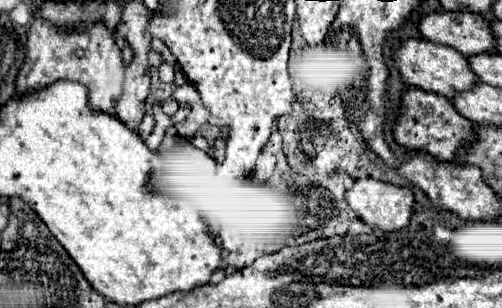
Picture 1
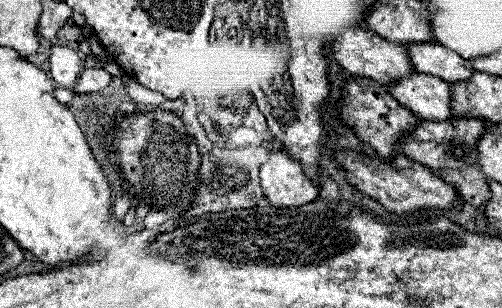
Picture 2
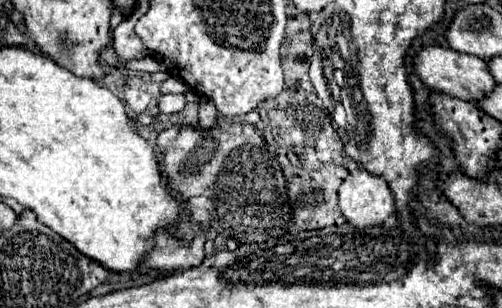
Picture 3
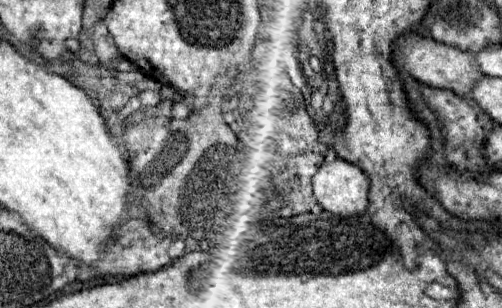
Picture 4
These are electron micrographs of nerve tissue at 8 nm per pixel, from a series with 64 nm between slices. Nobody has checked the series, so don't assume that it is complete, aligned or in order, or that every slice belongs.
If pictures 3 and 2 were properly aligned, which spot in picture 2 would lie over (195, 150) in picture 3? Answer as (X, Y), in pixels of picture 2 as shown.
(119, 124)

